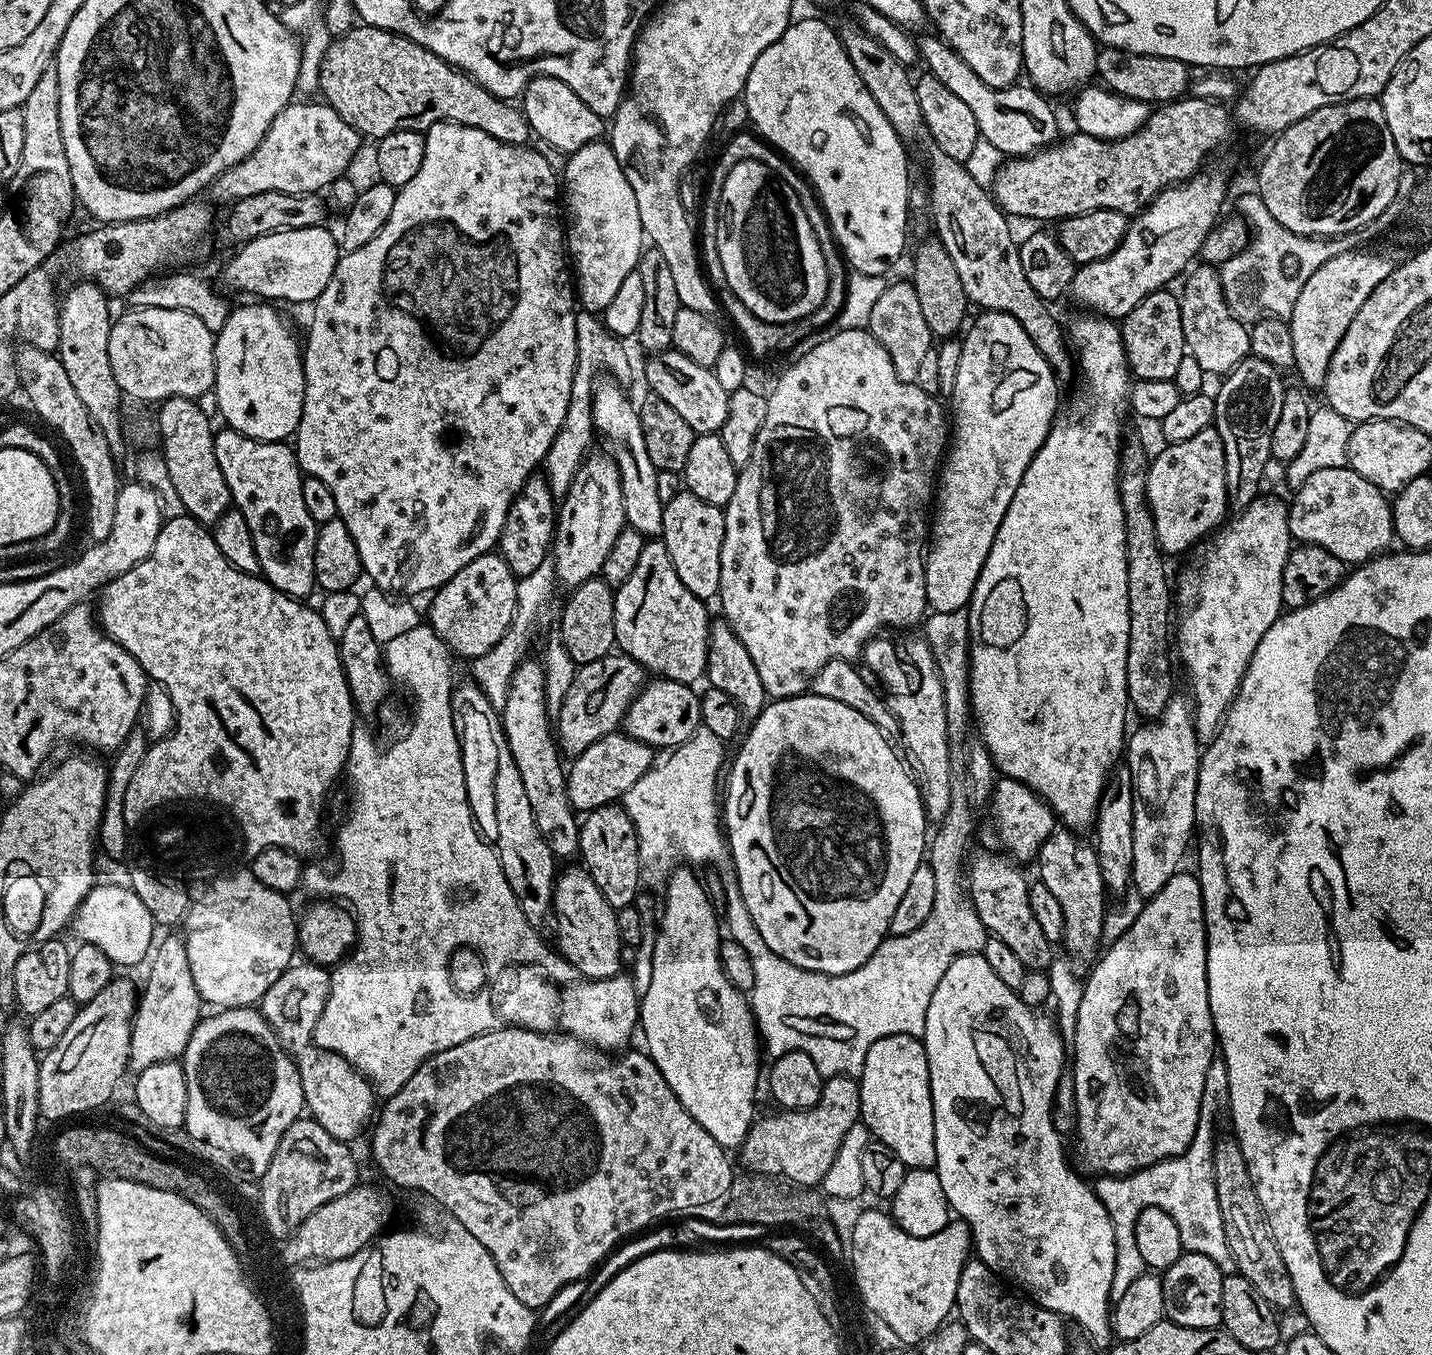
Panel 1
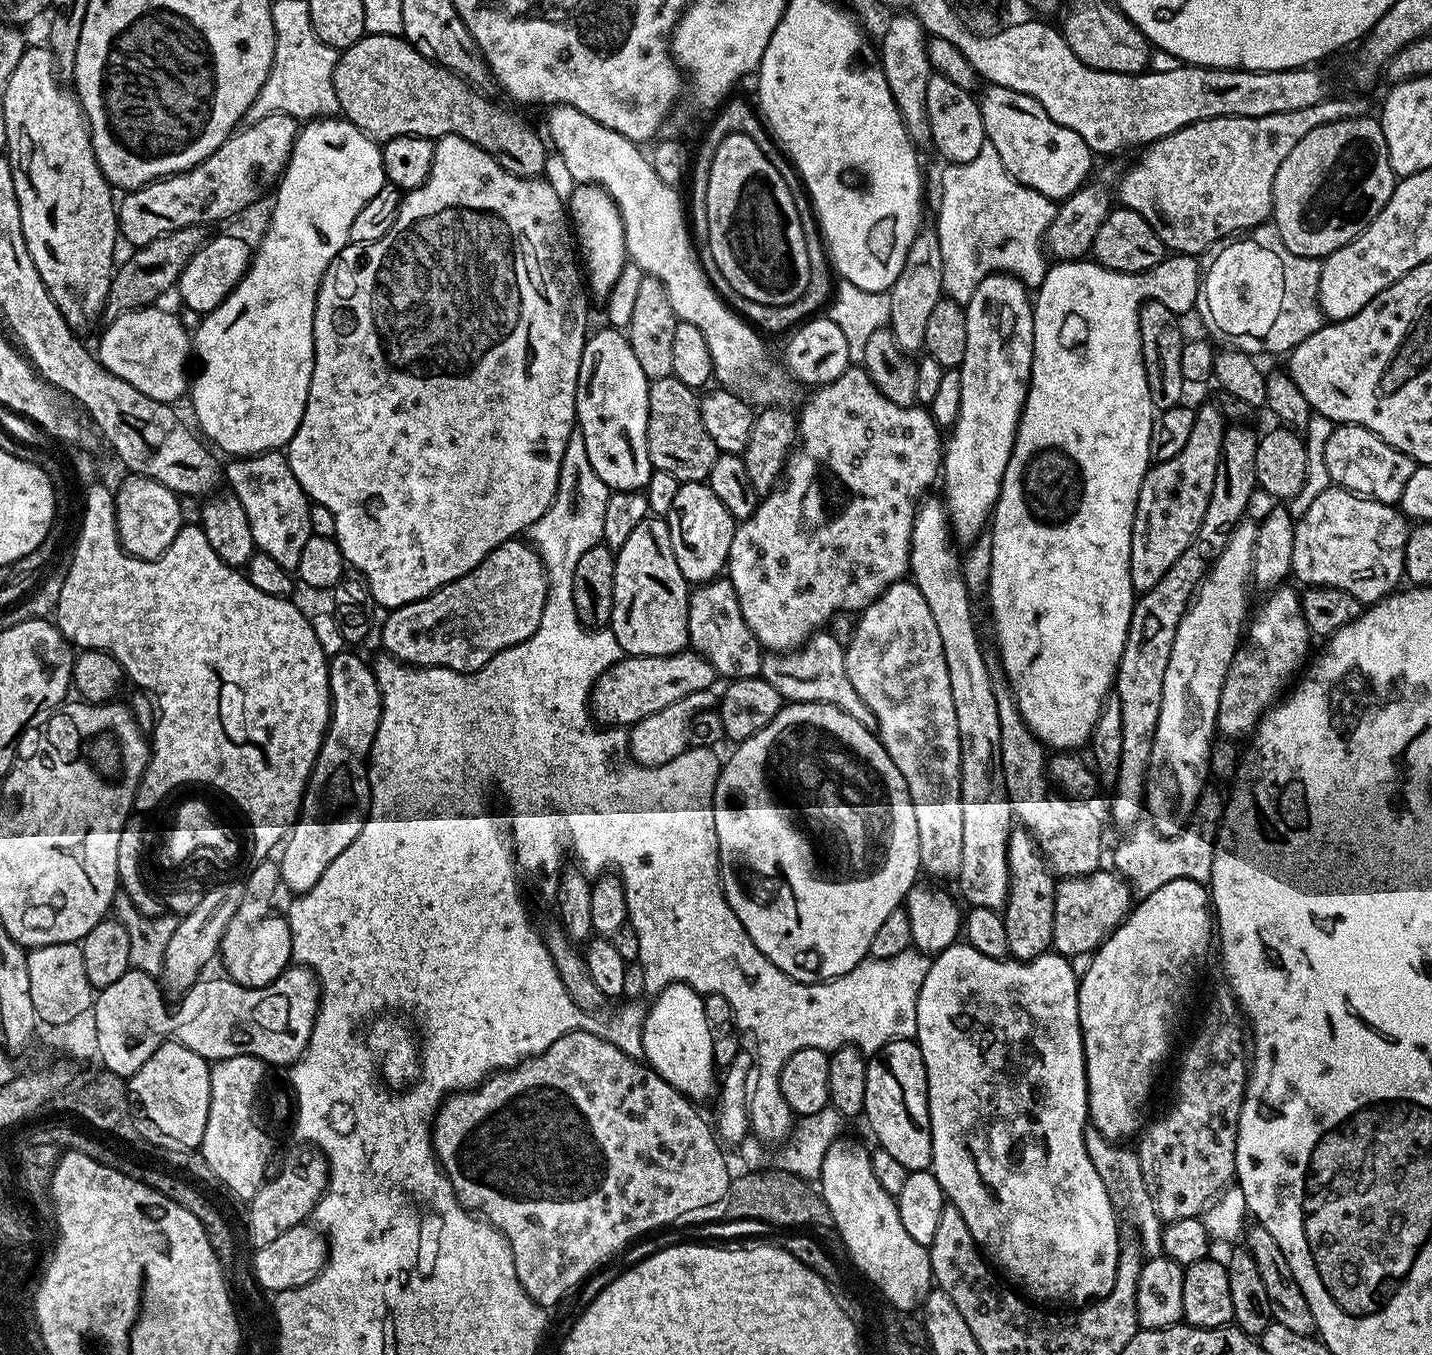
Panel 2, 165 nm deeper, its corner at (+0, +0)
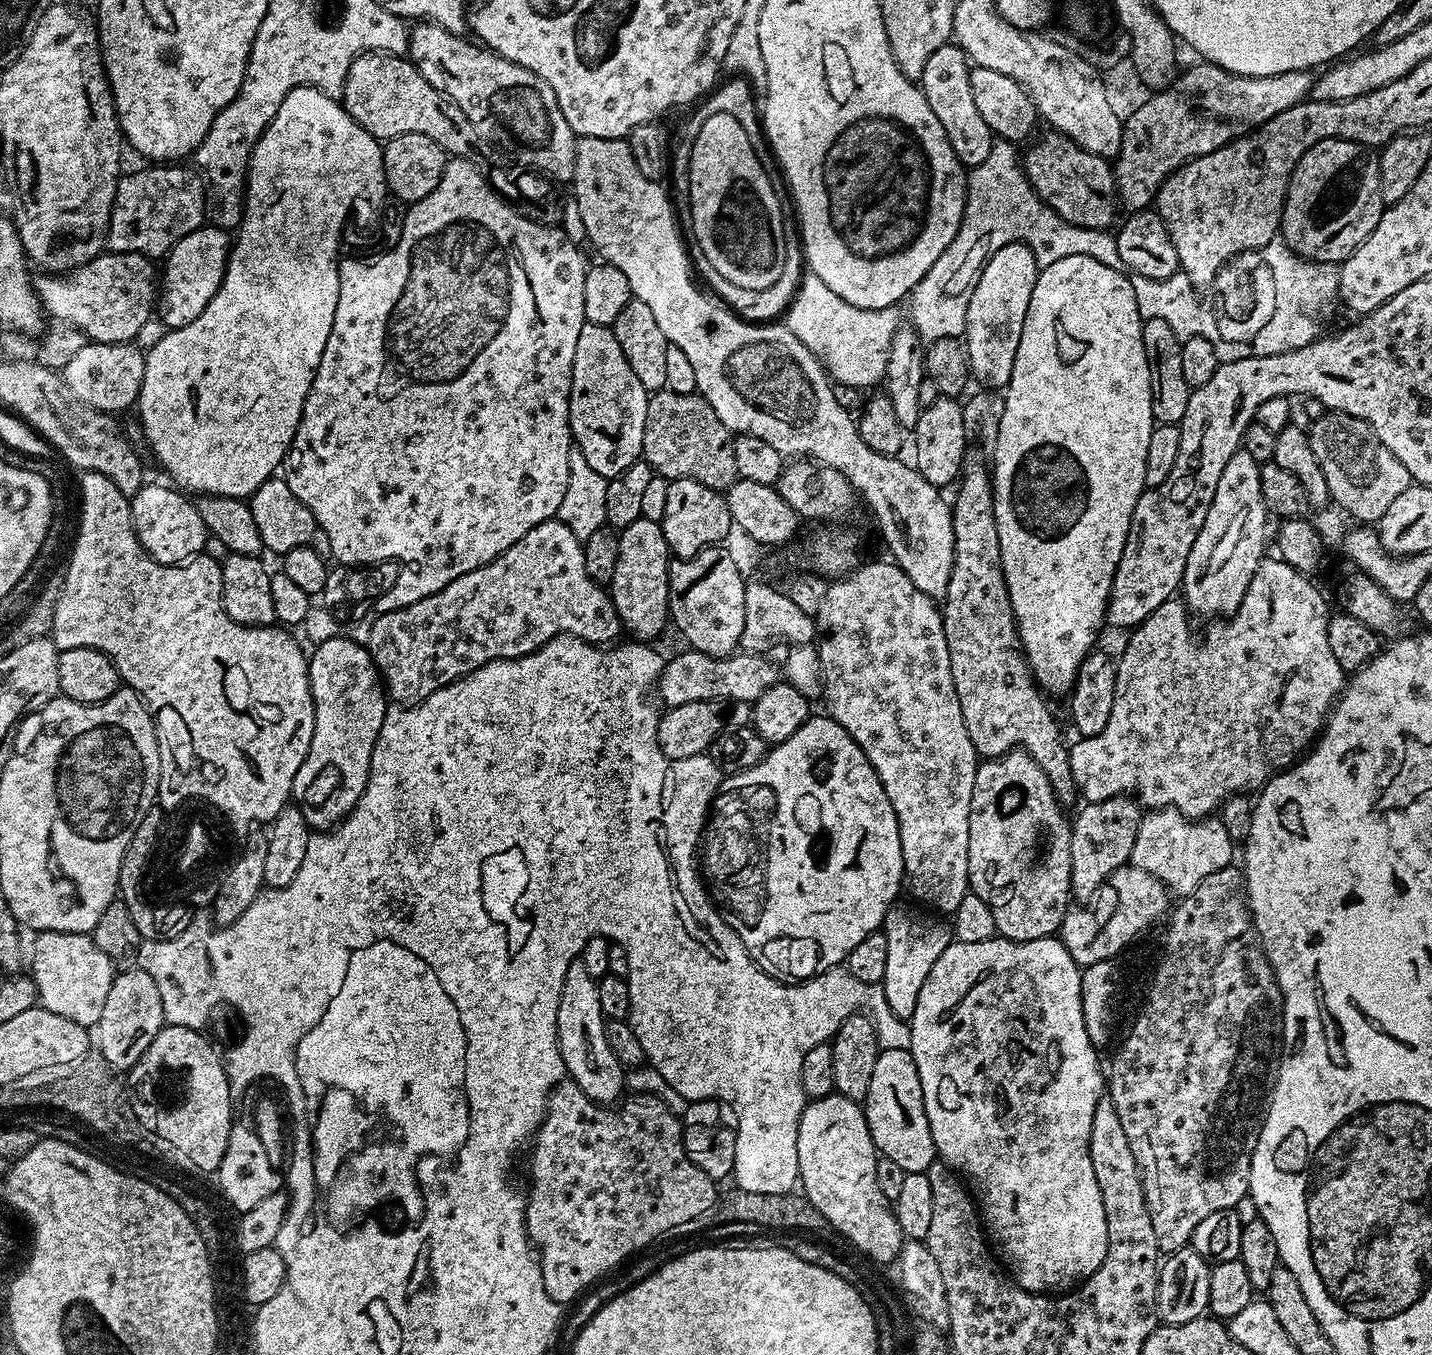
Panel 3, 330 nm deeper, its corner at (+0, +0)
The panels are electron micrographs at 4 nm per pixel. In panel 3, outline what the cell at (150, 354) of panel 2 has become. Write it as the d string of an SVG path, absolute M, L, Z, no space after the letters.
M85 342L82 350L66 362L62 375L66 386L74 390L74 394L86 406L95 408L98 412L120 414L123 408L128 408L137 403L142 386L144 373L143 351L136 349L135 343L127 344L94 344Z

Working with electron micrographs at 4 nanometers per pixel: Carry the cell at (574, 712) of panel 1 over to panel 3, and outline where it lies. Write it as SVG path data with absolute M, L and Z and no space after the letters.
M683 651L665 663L664 672L658 681L660 700L668 708L703 700L751 702L766 694L766 690L777 684L782 676L779 667L773 661L767 656L759 656L757 652L741 651L731 656L707 656L705 652Z

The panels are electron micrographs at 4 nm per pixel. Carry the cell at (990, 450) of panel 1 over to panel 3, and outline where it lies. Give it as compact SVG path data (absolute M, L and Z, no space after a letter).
M1023 242L1007 244L998 249L990 259L984 263L984 269L980 271L978 286L974 286L974 294L970 294L970 306L966 310L966 326L964 327L963 341L968 349L968 366L973 377L981 380L981 385L989 389L1004 390L1007 389L1010 382L1010 374L1014 370L1014 354L1018 354L1018 342L1022 338L1022 322L1026 322L1026 310L1030 306L1030 294L1034 294L1034 282L1038 275L1036 267L1036 256L1031 252Z

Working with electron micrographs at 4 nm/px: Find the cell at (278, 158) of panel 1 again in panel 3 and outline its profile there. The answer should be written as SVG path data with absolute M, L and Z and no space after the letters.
M144 166L141 172L121 175L108 223L106 244L113 252L137 252L164 258L186 234L206 220L206 181L195 167Z

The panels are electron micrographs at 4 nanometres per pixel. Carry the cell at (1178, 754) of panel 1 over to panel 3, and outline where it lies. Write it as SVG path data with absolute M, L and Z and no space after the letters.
M1241 450L1226 462L1222 478L1218 478L1214 502L1210 502L1206 522L1202 522L1202 530L1198 530L1194 546L1190 546L1190 558L1186 558L1182 599L1195 615L1227 618L1236 612L1260 561L1265 559L1264 535L1270 513L1262 498L1260 466L1246 450Z

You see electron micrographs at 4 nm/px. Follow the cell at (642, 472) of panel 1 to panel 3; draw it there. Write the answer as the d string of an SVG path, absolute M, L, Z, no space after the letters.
M585 322L574 350L568 417L575 447L586 454L586 462L598 474L609 478L621 476L641 459L649 395L634 370L630 370L630 362L626 362L626 354L622 354L622 346L618 346L611 327Z

